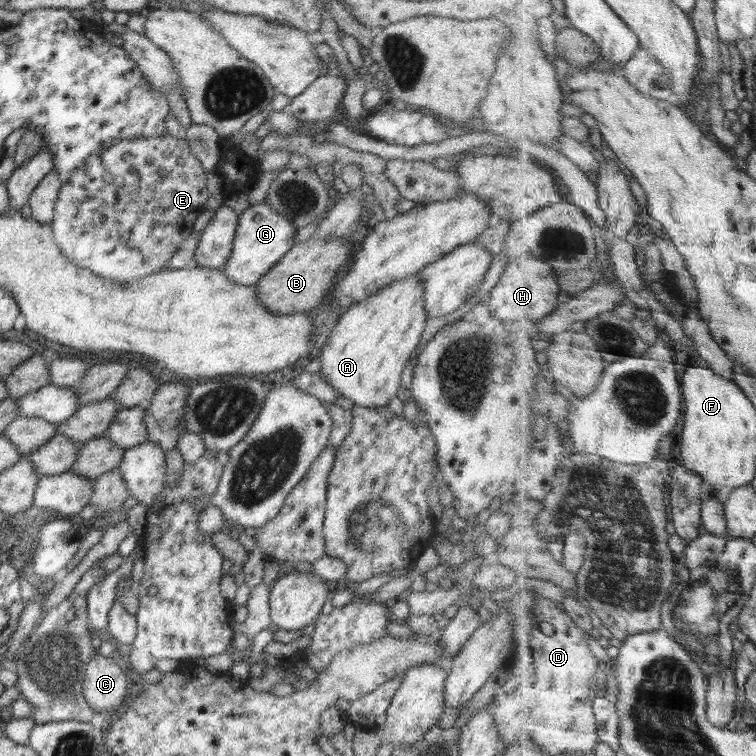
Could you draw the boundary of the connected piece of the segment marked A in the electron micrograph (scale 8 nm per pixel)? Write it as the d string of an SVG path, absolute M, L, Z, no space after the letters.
M418 274L407 276L364 297L364 300L356 301L342 312L338 324L330 332L318 354L318 359L322 363L320 373L324 380L332 384L340 396L351 400L354 407L385 407L391 398L397 396L402 381L401 372L418 346L424 327L430 320L424 306L424 293Z

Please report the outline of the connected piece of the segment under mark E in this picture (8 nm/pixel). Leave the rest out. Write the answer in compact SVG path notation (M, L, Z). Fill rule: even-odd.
M162 135L159 137L134 137L132 140L124 139L113 145L108 150L93 152L84 161L83 167L68 177L68 182L61 187L58 193L53 211L53 221L51 227L53 237L59 249L76 266L91 270L96 276L108 278L116 282L136 282L144 276L166 268L167 262L177 249L183 244L184 239L193 231L194 222L207 208L207 172L201 162L194 156L186 140L178 139L172 135ZM112 164L120 166L124 174L128 174L127 180L112 180Z

